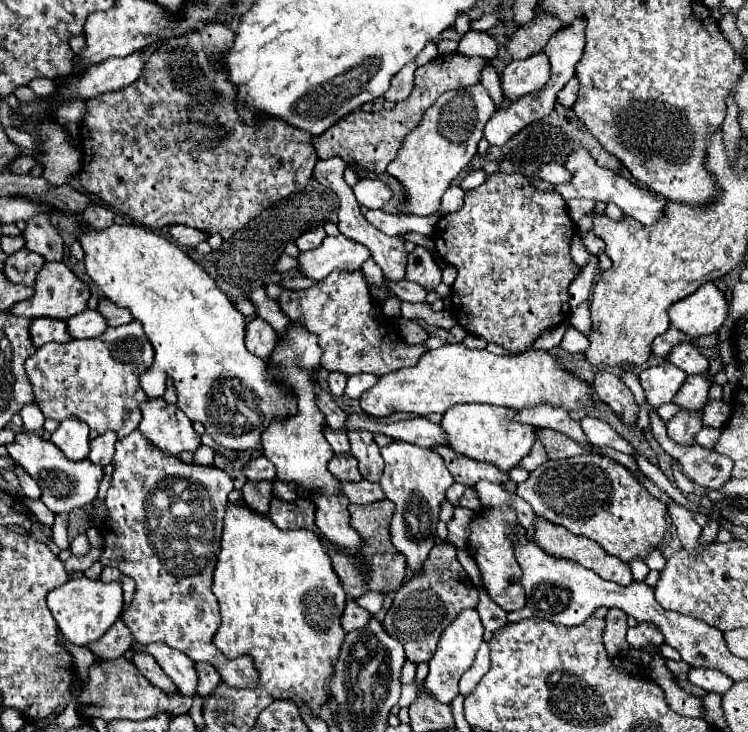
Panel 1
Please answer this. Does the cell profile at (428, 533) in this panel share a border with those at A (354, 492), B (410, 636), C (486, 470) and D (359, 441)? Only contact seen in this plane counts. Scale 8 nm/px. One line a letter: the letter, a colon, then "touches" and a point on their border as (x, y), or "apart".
A: touches (382, 490)
B: touches (424, 560)
C: touches (445, 464)
D: touches (383, 463)

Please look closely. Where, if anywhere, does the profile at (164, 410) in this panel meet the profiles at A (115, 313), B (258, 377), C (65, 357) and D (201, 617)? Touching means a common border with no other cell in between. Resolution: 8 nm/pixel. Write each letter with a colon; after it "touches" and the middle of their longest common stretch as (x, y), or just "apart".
A: apart
B: touches (184, 413)
C: touches (141, 411)
D: touches (154, 444)

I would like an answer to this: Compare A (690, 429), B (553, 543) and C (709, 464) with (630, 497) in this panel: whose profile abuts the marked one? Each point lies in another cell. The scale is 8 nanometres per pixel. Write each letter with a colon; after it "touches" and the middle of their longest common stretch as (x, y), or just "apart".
A: apart
B: touches (583, 535)
C: apart

